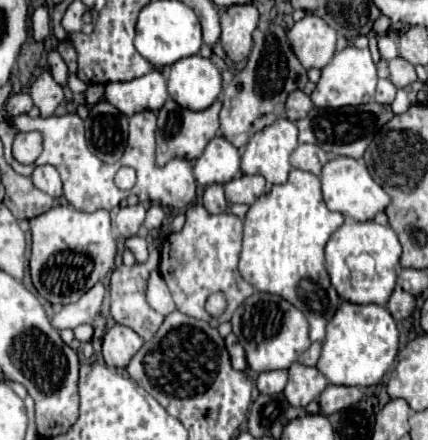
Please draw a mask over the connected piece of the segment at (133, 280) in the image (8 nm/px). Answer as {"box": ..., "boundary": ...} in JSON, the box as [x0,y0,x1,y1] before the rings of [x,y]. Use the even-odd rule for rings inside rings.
{"box":[110,247,164,341],"boundary":[[[152,247],[148,261],[144,263],[134,263],[132,267],[128,265],[118,265],[112,275],[110,275],[110,315],[116,323],[130,327],[132,331],[136,331],[144,341],[150,341],[154,337],[154,333],[158,331],[158,327],[162,325],[164,317],[160,313],[156,313],[148,301],[146,301],[146,285],[148,285],[148,275],[152,271],[157,270],[160,265],[160,250],[159,247]]]}

